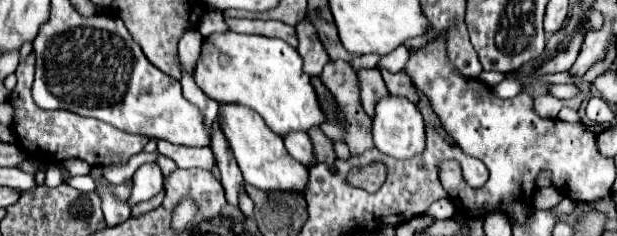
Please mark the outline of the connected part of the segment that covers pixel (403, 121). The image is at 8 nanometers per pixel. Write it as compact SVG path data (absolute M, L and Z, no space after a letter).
M387 96L379 100L373 120L373 140L379 152L397 160L409 160L421 154L425 150L425 124L417 106L407 98L399 98L399 96Z

